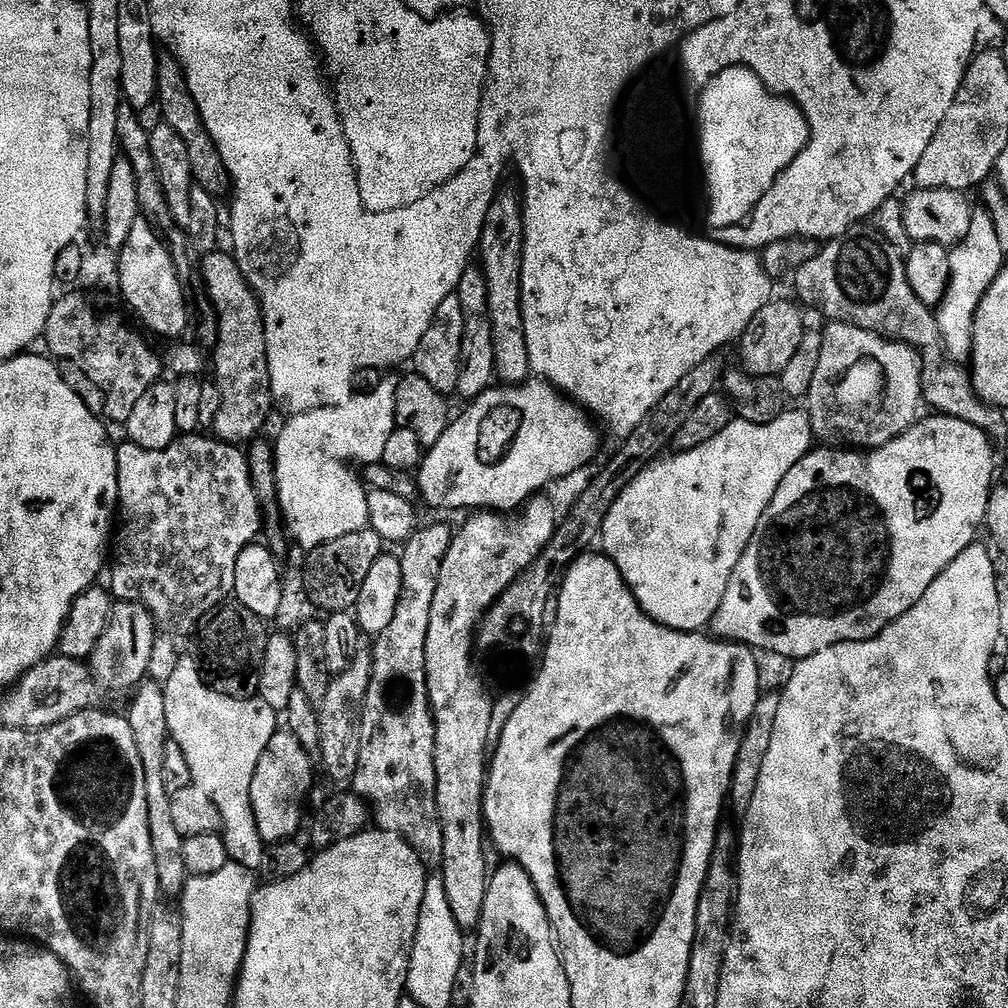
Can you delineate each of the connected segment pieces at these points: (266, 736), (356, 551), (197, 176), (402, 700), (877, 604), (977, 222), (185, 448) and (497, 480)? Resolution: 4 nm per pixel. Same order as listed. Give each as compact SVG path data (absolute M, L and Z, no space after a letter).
M193 656L182 657L173 666L168 680L163 681L168 735L182 746L193 785L204 791L214 806L218 806L229 861L259 870L264 861L266 843L259 836L251 808L251 782L262 752L278 731L278 714L258 698L239 700L209 688L201 661Z
M370 527L345 534L309 551L302 560L305 592L316 610L324 614L355 609L362 582L366 582L374 562L385 551L386 541Z
M166 54L160 56L158 62L158 109L162 115L163 123L169 124L172 129L186 142L186 150L190 153L190 168L195 187L213 194L227 193L230 188L228 172L224 169L222 158L216 152L214 142L202 122L202 114L194 102L194 98L188 89L188 83L184 77L184 70L180 67L180 61L175 55Z
M444 524L423 525L417 527L399 553L402 598L390 626L375 637L376 648L371 649L370 686L360 712L358 770L350 782L351 791L368 805L375 827L399 832L428 870L443 865L444 843L436 805L436 731L426 682L426 630L434 590L438 590L438 574L453 535L453 529Z
M939 414L926 416L917 419L901 436L886 442L886 446L881 448L841 450L836 446L820 446L805 452L804 457L797 460L794 470L790 470L790 474L782 478L778 494L774 494L766 514L762 514L754 530L754 538L750 538L726 586L722 606L718 606L716 617L710 625L711 631L719 639L746 644L761 653L773 652L776 656L785 656L789 662L805 660L835 644L869 640L886 630L886 626L902 618L902 614L906 614L906 610L913 608L922 598L922 594L930 590L930 582L934 582L934 578L938 578L938 574L942 574L942 570L946 570L946 566L950 566L954 558L958 558L971 544L977 543L979 536L976 535L985 527L986 506L994 487L992 475L996 472L996 452L992 449L995 448L993 441L982 430L978 430L978 426L970 426L970 422Z
M987 210L973 211L970 218L970 230L962 242L950 251L950 286L946 298L935 309L938 330L948 350L950 359L957 362L968 362L972 358L974 346L974 322L980 309L980 303L998 277L1005 271L1006 254L998 242L994 222Z
M184 434L170 446L162 450L146 450L134 443L124 442L116 448L116 465L118 466L118 531L114 536L114 547L110 552L110 572L112 568L112 584L110 591L117 601L125 600L131 604L139 604L148 609L148 615L156 623L161 633L169 632L172 636L189 636L200 627L200 620L215 608L219 608L234 593L234 570L238 567L238 554L246 550L246 546L257 543L262 532L262 509L250 478L248 457L237 445L225 444L208 434Z
M529 378L522 384L487 388L477 400L471 401L465 408L468 409L457 420L455 417L449 423L446 434L442 434L442 438L438 438L438 442L434 442L434 446L427 449L424 459L420 461L420 467L418 469L420 500L423 503L428 503L432 508L472 508L468 510L495 510L501 514L508 514L527 504L533 496L543 493L545 491L544 487L547 484L552 484L555 480L564 480L567 476L572 476L575 472L582 471L600 452L601 429L593 423L589 413L585 412L579 404L573 402L564 393L559 392L555 386L549 384L546 380Z

